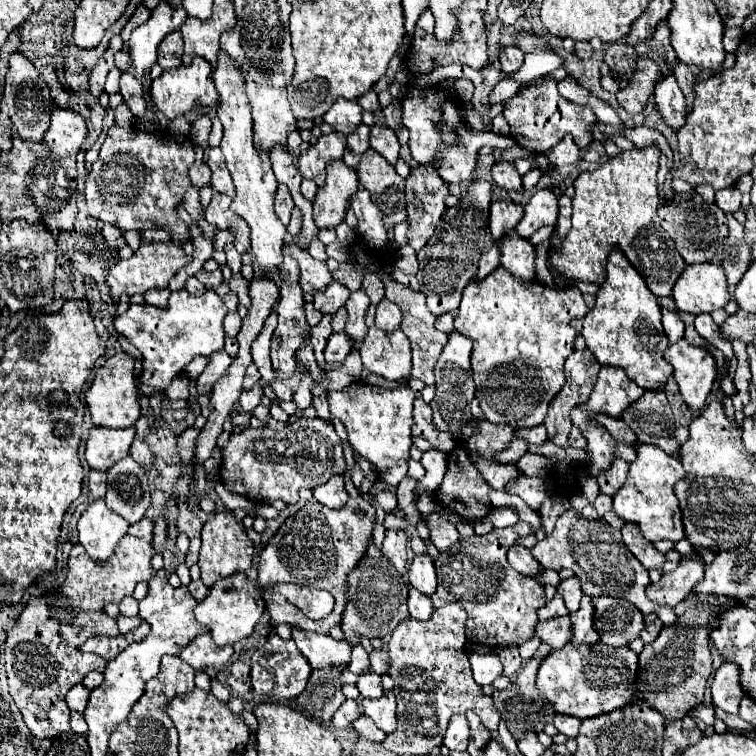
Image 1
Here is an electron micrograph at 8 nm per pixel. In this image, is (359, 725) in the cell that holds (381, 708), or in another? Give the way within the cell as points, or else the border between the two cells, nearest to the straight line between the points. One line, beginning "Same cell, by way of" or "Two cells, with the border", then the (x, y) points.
Two cells, with the border (362, 715), (365, 715), (368, 719), (371, 718), (371, 720), (377, 725), (377, 728), (383, 730), (383, 732), (385, 732), (386, 735)

